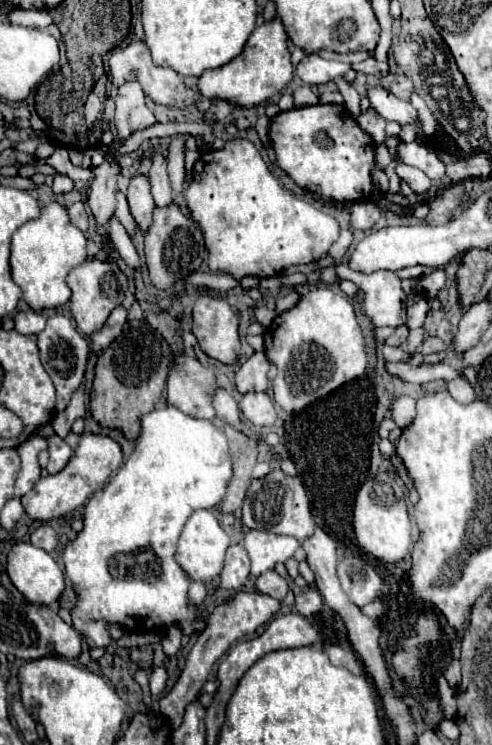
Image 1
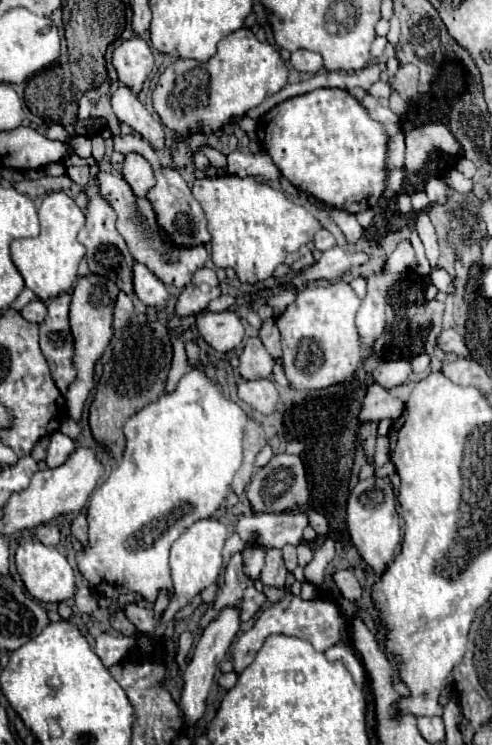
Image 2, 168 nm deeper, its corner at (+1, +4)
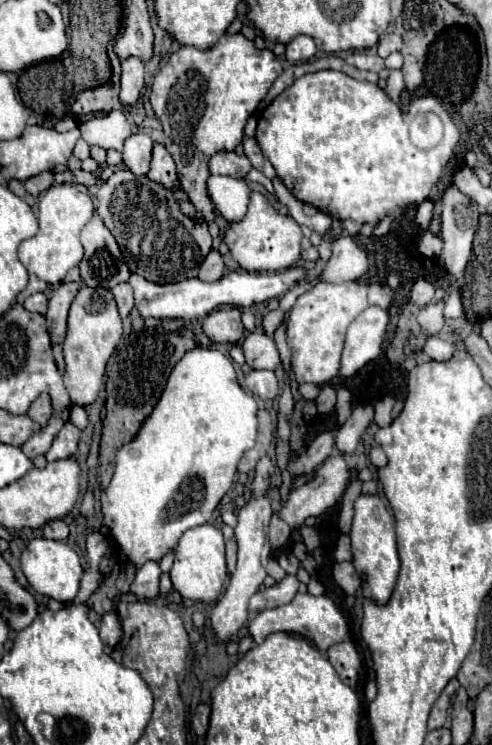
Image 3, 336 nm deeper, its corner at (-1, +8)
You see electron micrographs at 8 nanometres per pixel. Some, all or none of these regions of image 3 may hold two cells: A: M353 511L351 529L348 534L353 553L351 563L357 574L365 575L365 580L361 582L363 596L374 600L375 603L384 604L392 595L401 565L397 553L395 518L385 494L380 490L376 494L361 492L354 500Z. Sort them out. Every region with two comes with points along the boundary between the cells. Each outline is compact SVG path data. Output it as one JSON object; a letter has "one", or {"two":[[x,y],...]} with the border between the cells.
{"A":"one"}

